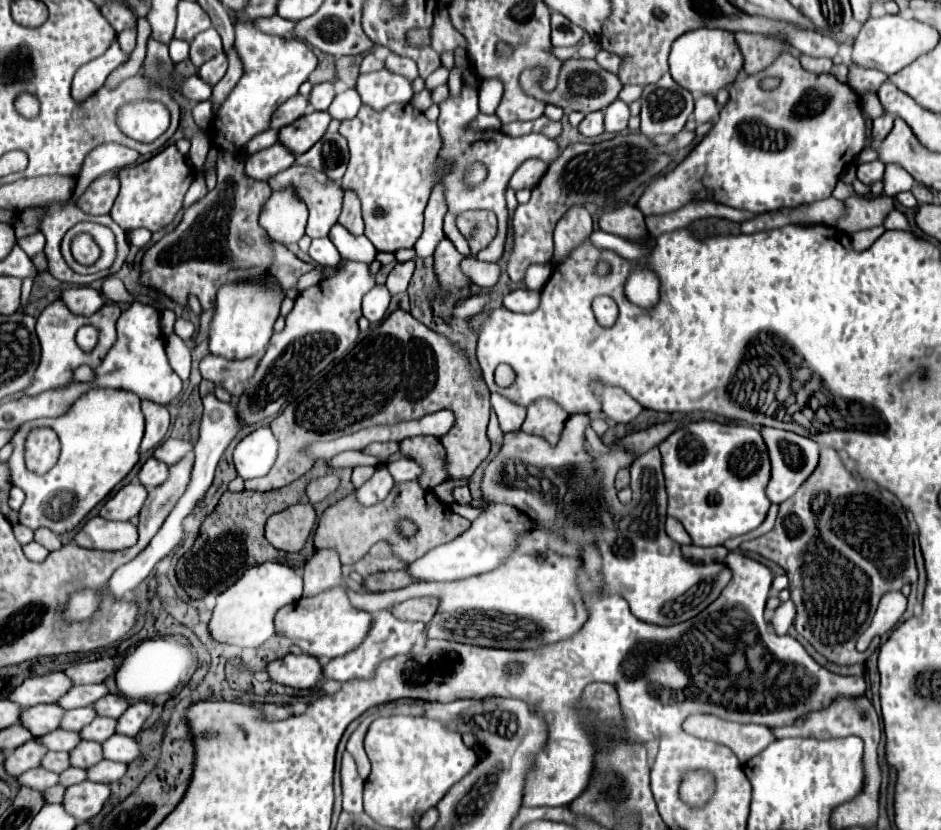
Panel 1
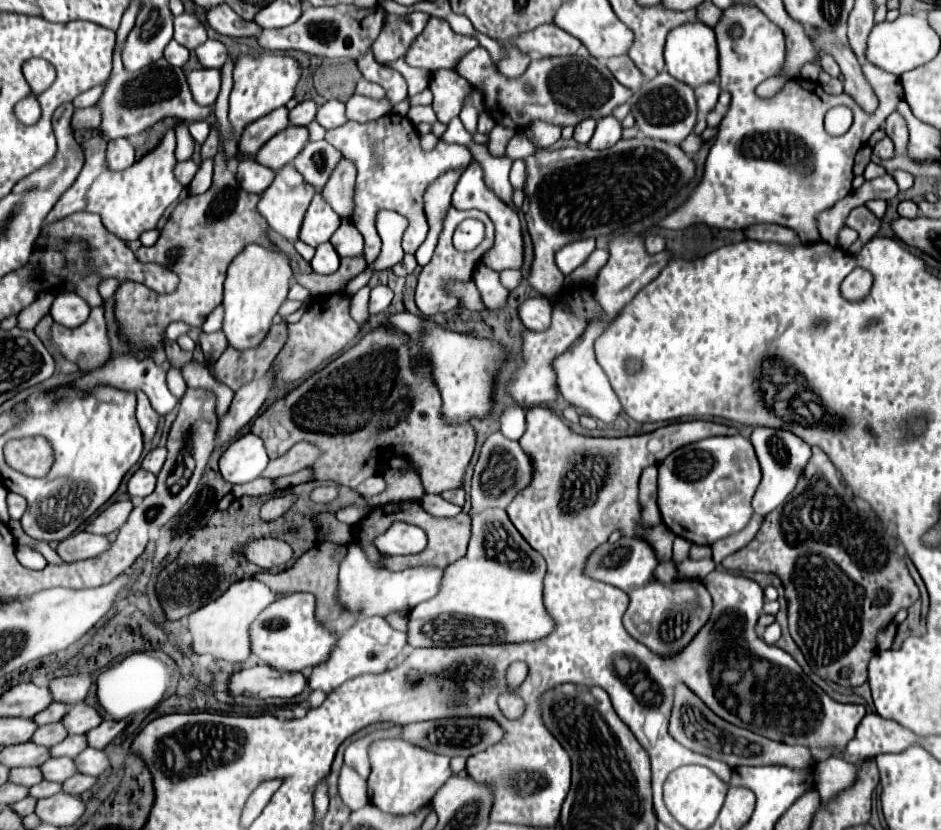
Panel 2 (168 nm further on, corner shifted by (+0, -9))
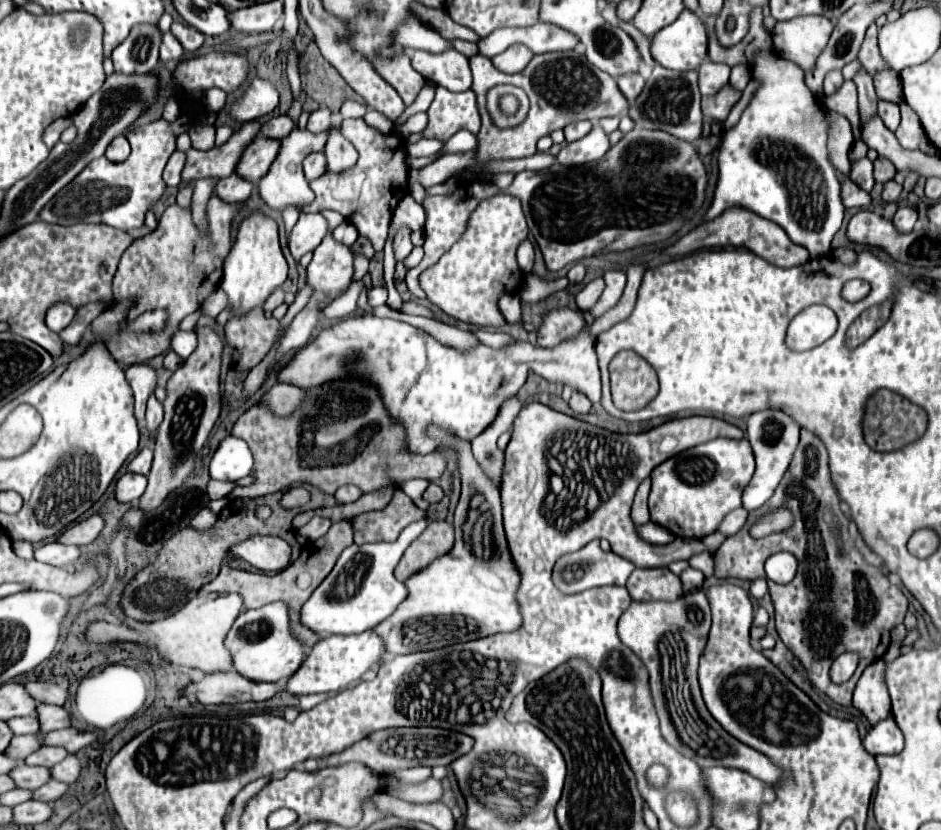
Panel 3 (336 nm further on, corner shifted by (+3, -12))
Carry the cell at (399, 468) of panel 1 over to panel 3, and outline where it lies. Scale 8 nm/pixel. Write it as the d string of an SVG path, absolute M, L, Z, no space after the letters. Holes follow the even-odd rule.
M347 484L347 486L341 486L337 492L335 492L335 498L339 504L349 504L349 502L355 502L359 496L361 496L361 488L353 486L353 484Z

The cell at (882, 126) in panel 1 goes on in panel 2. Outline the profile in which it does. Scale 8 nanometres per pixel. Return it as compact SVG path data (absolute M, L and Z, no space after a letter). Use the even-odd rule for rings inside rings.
M884 137L882 141L878 141L876 147L874 147L874 155L878 159L890 159L890 157L894 157L894 143L892 143L892 139Z

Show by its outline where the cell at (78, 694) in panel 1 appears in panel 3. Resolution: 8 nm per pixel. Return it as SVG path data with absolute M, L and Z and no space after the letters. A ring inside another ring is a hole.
M25 716L25 718L13 718L7 722L15 734L33 734L39 732L37 716Z

